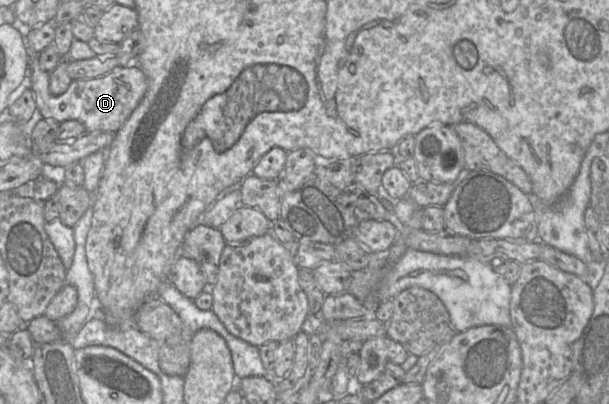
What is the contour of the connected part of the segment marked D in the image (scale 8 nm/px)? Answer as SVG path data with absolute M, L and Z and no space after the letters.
M26 43L26 48L29 51L29 70L30 70L30 77L31 77L31 90L32 90L34 97L35 97L36 108L43 118L54 119L59 123L62 122L62 121L66 121L66 120L77 120L85 126L86 133L90 133L90 132L112 132L112 133L116 133L123 126L123 124L128 119L128 117L133 112L133 110L138 106L138 104L140 103L141 99L143 98L144 94L147 91L148 81L147 81L145 74L136 64L129 64L129 65L117 67L117 68L113 69L112 71L110 71L109 73L107 73L107 74L105 74L101 77L96 77L96 78L92 78L92 79L73 80L71 82L71 84L69 85L68 89L63 94L57 95L57 96L53 95L49 90L49 82L51 80L50 72L47 72L47 71L45 71L41 68L40 63L39 63L38 54L31 53L31 51L28 48L27 43Z

